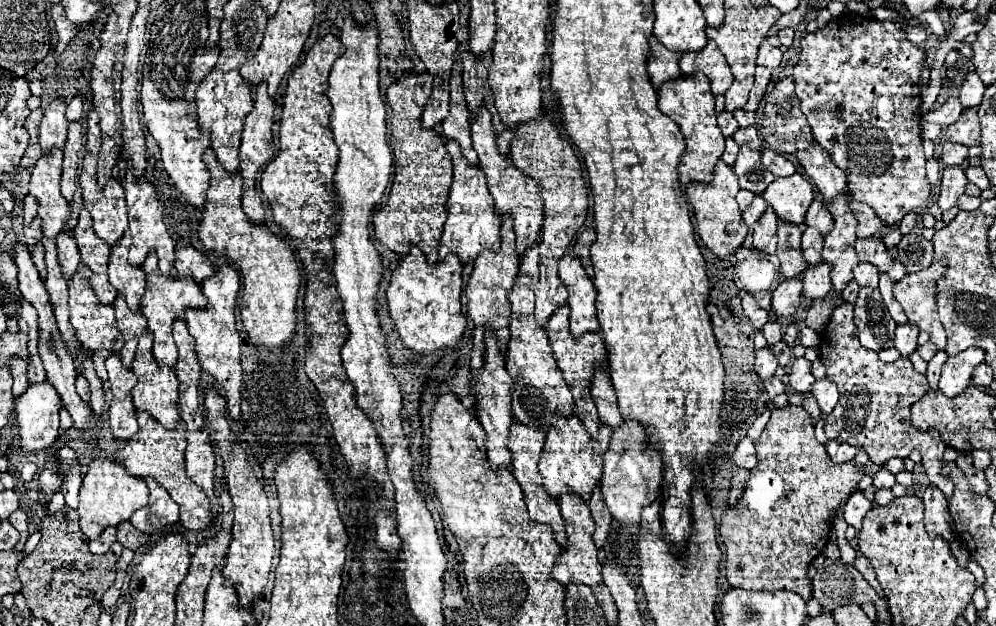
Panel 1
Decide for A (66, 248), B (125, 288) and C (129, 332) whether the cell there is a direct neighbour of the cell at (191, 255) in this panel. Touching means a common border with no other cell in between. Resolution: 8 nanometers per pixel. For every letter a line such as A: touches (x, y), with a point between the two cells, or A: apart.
A: apart
B: apart
C: apart

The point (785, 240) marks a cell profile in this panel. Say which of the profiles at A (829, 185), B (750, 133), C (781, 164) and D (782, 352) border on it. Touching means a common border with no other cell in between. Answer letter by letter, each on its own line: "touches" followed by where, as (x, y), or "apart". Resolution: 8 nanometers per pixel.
A: apart
B: apart
C: apart
D: apart

